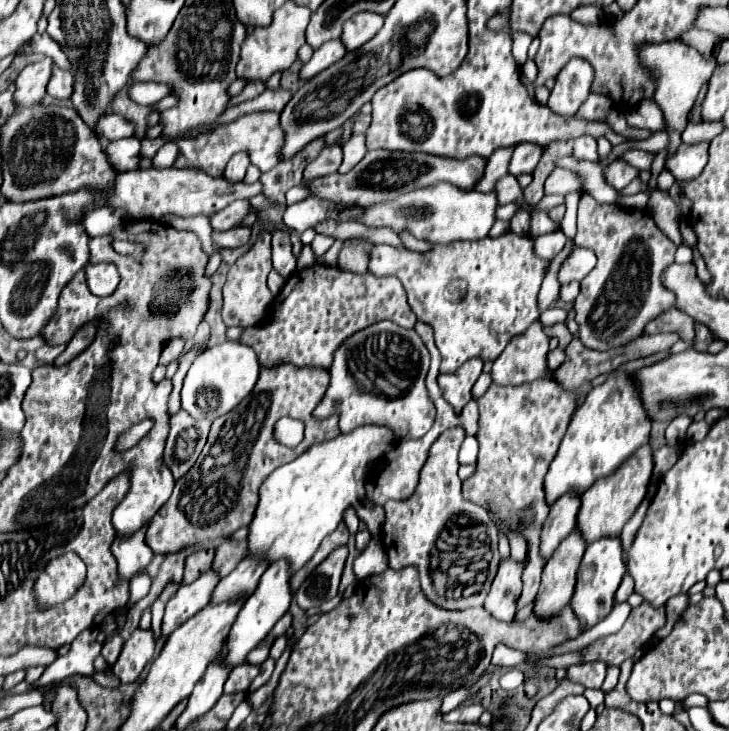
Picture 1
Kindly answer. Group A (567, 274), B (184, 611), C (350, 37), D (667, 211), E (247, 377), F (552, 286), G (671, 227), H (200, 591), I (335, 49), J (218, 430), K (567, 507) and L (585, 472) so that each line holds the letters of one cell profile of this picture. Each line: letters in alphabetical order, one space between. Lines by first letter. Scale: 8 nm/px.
A
B H
C
D G
E
F
I
J
K
L

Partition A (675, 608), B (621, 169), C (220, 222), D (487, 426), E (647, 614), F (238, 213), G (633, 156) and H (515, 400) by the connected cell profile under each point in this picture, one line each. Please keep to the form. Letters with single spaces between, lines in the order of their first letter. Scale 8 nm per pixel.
A
B
C F
D H
E
G

